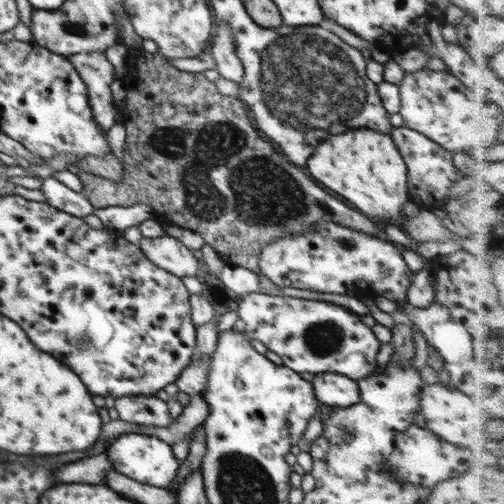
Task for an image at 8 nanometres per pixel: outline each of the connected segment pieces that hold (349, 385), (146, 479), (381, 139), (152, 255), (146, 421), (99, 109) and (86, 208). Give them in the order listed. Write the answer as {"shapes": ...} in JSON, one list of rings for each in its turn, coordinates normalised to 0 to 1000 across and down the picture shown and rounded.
{"shapes":[[[[629,742],[621,746],[617,760],[627,790],[639,804],[690,810],[714,794],[708,756],[677,742]]],[[[246,859],[218,881],[218,913],[226,917],[226,933],[274,956],[331,968],[351,942],[359,917],[349,913],[341,887],[313,867],[282,859]]],[[[706,254],[698,262],[659,270],[631,290],[607,333],[619,353],[746,440],[762,446],[762,437],[768,437],[768,442],[788,446],[804,433],[802,411],[812,393],[808,331],[770,262],[758,266],[754,258]]],[[[313,468],[313,472],[288,472],[278,476],[274,488],[313,532],[331,536],[351,550],[405,546],[403,530],[383,496],[373,494],[357,476],[341,468]]],[[[254,784],[228,792],[236,829],[262,841],[315,845],[343,839],[331,798],[306,786]]],[[[206,101],[145,107],[137,117],[173,171],[188,244],[214,258],[232,244],[226,240],[232,208],[218,181],[218,167],[230,157],[226,133],[210,115]]],[[[97,351],[81,359],[83,369],[77,377],[91,391],[91,403],[105,413],[161,435],[190,417],[171,387],[147,381],[111,353]]]]}

